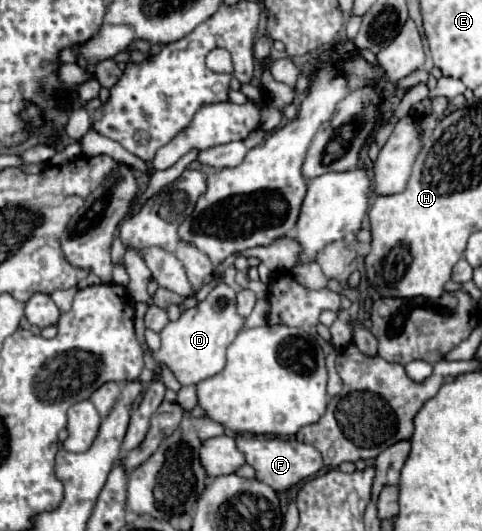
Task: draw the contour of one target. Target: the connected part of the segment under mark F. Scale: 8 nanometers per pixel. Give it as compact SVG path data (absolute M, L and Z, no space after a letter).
M236 437L240 451L246 457L246 463L256 469L256 479L268 483L276 491L286 491L294 483L302 481L304 477L316 475L322 469L322 455L306 443L298 443L296 439L280 439L280 437Z

